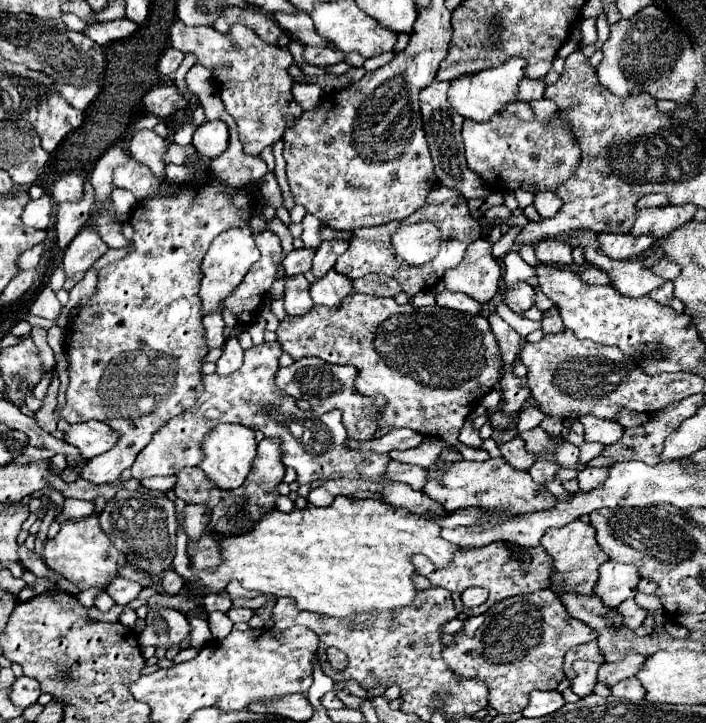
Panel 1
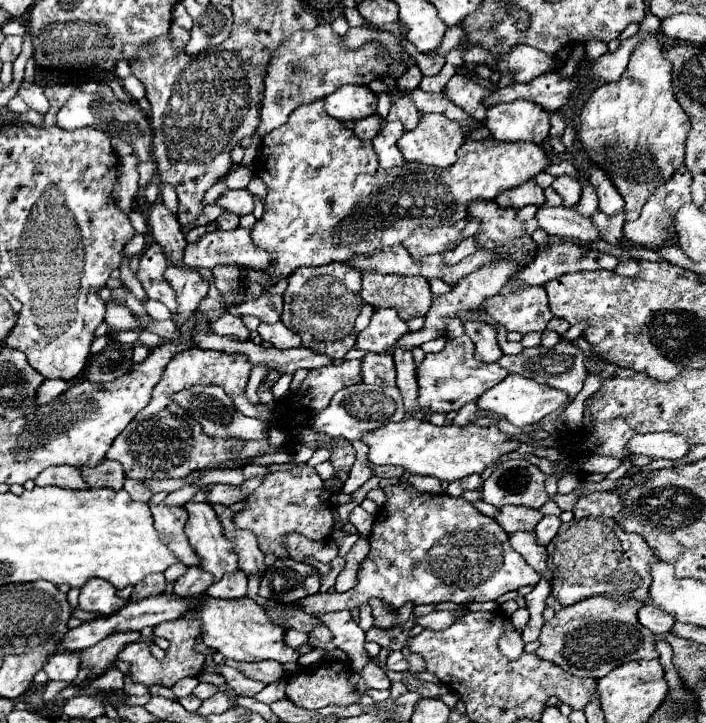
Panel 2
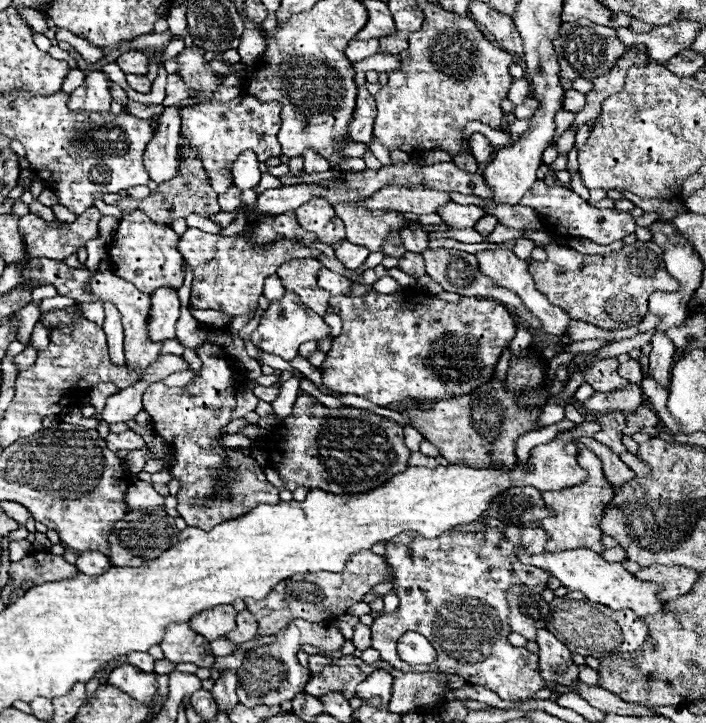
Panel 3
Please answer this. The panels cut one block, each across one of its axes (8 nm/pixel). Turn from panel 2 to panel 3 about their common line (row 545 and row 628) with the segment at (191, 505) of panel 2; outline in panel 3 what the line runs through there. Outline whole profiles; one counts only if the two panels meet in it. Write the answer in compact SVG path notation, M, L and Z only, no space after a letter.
M216 606L214 610L204 610L196 614L190 622L190 628L202 634L208 642L222 638L236 626L236 610L232 606Z

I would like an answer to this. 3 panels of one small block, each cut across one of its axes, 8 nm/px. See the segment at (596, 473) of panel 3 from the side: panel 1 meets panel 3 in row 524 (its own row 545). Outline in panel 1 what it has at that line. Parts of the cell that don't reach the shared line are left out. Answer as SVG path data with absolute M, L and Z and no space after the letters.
M574 520L562 528L550 528L540 542L546 552L554 560L554 568L550 574L550 588L560 594L560 592L572 592L572 594L592 594L596 582L598 582L598 566L608 560L606 552L598 546L596 542L596 532L590 524L584 524L582 520Z

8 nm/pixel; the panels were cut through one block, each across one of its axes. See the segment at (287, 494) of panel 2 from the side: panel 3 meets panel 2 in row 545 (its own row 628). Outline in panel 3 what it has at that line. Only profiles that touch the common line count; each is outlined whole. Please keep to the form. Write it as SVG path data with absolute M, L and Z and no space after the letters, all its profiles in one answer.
M362 550L354 554L346 568L340 574L302 574L292 576L284 582L278 582L272 592L262 600L244 600L246 608L254 614L258 620L260 636L272 636L280 628L286 628L292 620L302 618L306 622L334 622L336 618L342 618L346 610L360 602L374 584L386 582L390 578L390 572L386 568L384 556L372 554L370 550Z

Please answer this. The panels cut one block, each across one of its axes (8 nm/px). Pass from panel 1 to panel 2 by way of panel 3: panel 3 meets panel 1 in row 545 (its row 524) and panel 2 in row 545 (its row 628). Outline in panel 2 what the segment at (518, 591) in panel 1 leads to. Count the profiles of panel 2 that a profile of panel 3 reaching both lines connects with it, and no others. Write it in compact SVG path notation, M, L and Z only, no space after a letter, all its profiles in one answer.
M410 484L386 486L384 492L386 492L388 500L380 508L376 522L374 522L374 528L368 536L372 550L356 576L358 584L344 594L338 594L338 592L312 594L312 596L304 598L302 604L296 608L302 608L308 614L354 610L354 608L358 608L360 602L368 602L374 596L380 600L386 600L394 608L400 608L408 600L414 604L490 602L510 590L518 590L528 584L534 586L540 580L538 572L534 568L530 568L528 562L520 554L514 552L514 548L508 542L508 534L502 530L502 526L496 520L480 514L468 500L452 498L448 494L418 492Z

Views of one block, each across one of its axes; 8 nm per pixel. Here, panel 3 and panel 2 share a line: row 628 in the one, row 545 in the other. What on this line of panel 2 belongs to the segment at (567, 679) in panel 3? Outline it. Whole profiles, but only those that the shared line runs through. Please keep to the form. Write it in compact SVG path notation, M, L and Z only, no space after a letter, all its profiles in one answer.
M544 516L538 526L536 526L536 540L542 546L548 546L552 542L552 538L556 536L558 528L560 528L560 518L558 516Z

